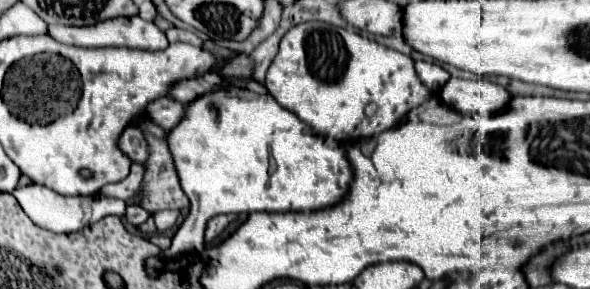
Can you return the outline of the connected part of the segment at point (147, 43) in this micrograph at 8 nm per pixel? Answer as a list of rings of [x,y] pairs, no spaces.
[[[130,16],[130,18],[116,18],[116,20],[104,20],[100,24],[92,24],[92,26],[62,26],[62,24],[52,24],[48,26],[48,34],[62,42],[62,44],[70,44],[70,46],[84,46],[84,48],[106,48],[106,46],[116,46],[116,48],[140,48],[140,50],[164,50],[168,48],[168,40],[164,36],[162,30],[158,30],[152,22],[146,22],[138,16]]]

